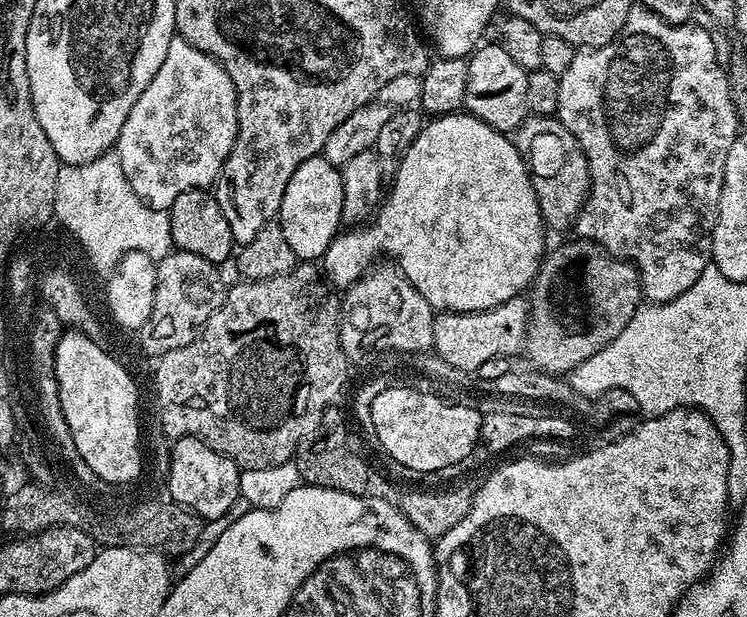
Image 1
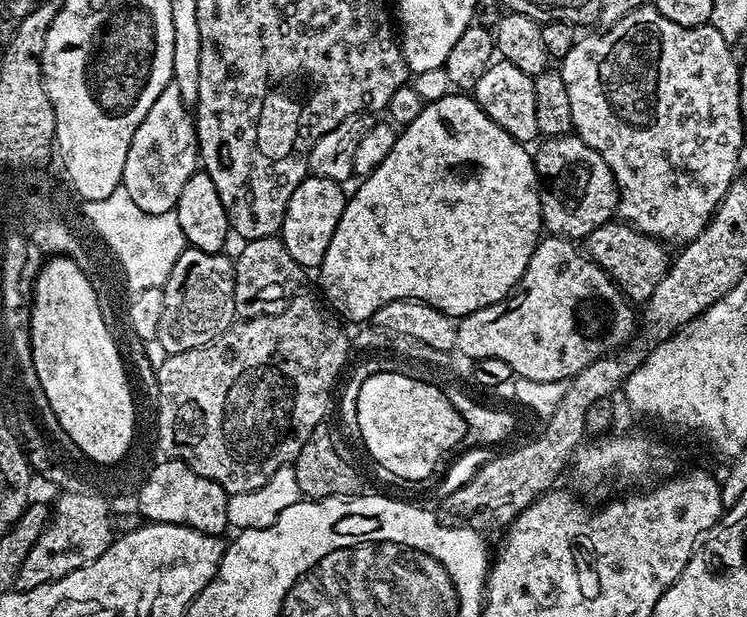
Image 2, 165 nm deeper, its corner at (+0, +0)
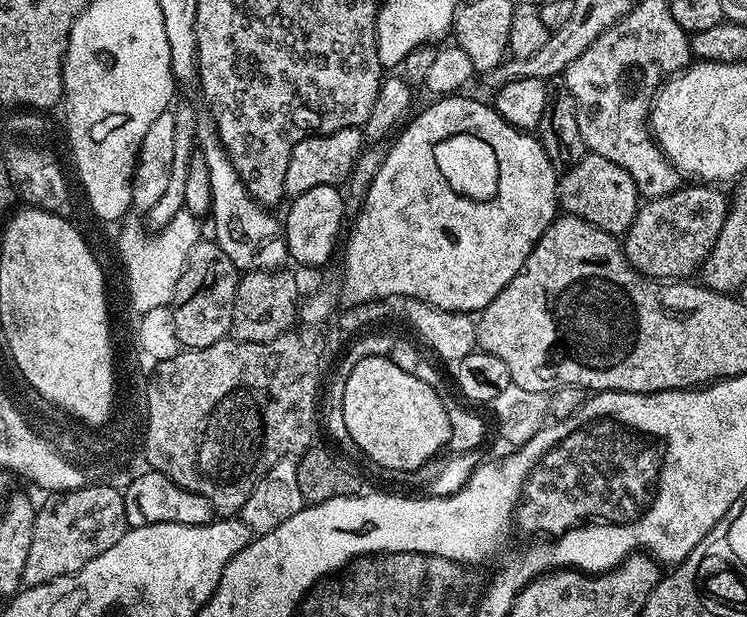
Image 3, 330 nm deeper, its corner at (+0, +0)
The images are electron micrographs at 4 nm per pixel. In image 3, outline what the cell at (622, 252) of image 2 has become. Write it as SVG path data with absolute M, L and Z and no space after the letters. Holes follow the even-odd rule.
M682 186L669 196L641 203L634 222L622 237L624 256L650 280L680 282L703 265L728 217L730 200L716 186Z

